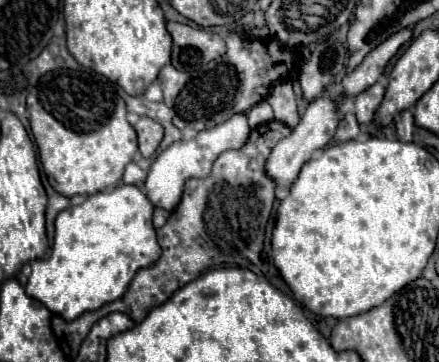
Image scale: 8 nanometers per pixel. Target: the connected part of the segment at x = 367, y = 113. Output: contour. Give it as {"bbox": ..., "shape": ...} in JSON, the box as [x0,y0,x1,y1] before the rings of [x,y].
{"bbox":[354,83,384,125],"shape":[[[374,83],[372,87],[368,87],[360,95],[356,95],[356,99],[354,99],[354,115],[356,115],[358,123],[362,123],[362,125],[372,123],[374,113],[378,109],[382,97],[384,97],[384,87],[380,83]]]}

